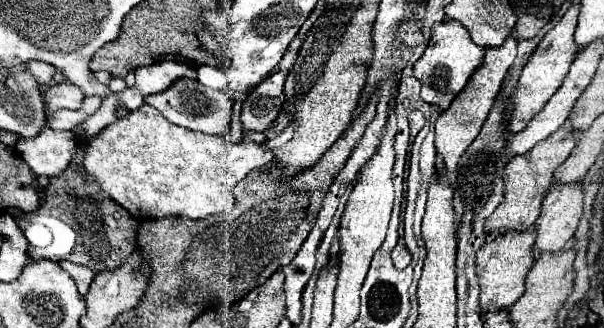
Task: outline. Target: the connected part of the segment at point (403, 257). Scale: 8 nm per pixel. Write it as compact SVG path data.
M399 239L399 243L395 245L395 249L393 249L393 253L391 253L391 259L393 259L393 267L395 267L395 269L405 269L405 267L409 265L411 255L407 253L407 249L405 249L405 245L403 245L403 239Z

